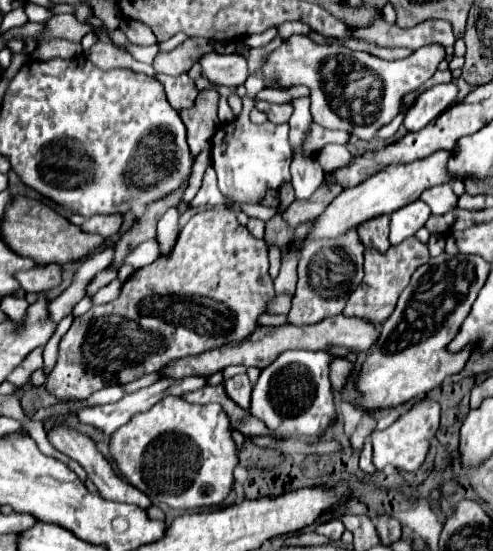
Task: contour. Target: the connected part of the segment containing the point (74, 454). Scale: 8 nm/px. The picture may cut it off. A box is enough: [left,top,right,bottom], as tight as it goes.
[46,425,150,509]

